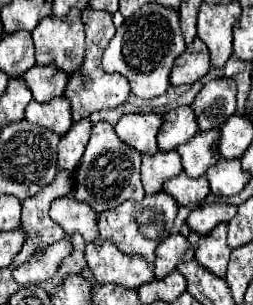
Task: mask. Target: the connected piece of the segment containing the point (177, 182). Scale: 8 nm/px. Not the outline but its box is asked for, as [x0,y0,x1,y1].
[164,171,210,205]

